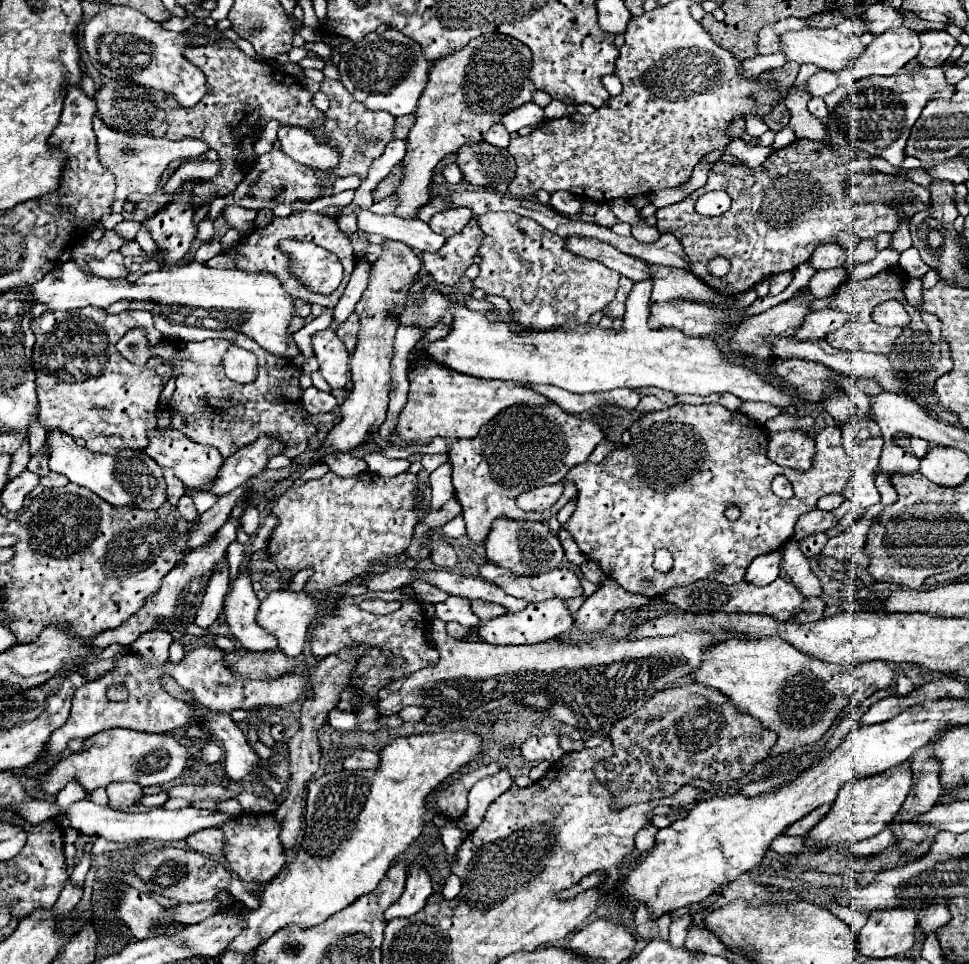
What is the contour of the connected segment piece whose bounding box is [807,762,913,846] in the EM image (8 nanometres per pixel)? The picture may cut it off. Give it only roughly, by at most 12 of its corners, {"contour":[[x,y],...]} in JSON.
{"contour":[[909,764],[845,784],[807,844],[859,842],[895,818]]}

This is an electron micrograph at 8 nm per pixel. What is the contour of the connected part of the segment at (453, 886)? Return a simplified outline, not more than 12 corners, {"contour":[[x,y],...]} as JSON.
{"contour":[[455,874],[445,880],[441,894],[455,898],[461,890],[461,880]]}

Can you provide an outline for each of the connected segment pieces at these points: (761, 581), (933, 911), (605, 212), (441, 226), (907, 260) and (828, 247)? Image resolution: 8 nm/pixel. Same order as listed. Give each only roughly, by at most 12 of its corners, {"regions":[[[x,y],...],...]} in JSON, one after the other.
{"regions":[[[761,554],[747,566],[745,580],[767,586],[779,576],[781,554]],[[929,906],[919,912],[923,934],[947,924],[947,906]],[[607,204],[595,214],[595,224],[613,226],[617,218],[609,210]],[[469,208],[437,212],[429,226],[445,238],[473,218]],[[917,248],[905,250],[899,266],[909,278],[921,278],[929,266]],[[837,244],[817,246],[807,264],[813,270],[845,264]]]}

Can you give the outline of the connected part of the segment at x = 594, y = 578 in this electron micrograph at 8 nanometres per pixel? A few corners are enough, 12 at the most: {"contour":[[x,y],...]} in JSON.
{"contour":[[591,560],[581,564],[587,580],[601,584],[605,574]]}

